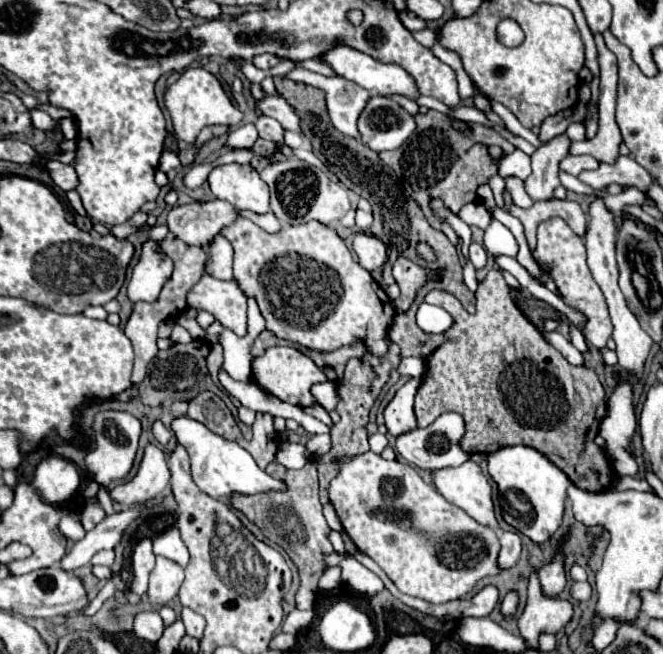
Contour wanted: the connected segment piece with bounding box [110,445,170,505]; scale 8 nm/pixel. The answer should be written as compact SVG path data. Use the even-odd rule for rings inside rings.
M148 445L138 475L126 481L124 485L116 485L110 491L110 499L120 505L146 503L156 495L160 495L168 485L168 481L170 481L170 471L164 459L164 451L154 445Z

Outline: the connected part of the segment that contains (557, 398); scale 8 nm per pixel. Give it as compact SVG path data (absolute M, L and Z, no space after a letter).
M492 269L486 275L486 283L490 283L490 317L466 313L460 303L452 303L452 295L446 291L430 291L424 299L426 303L446 309L454 317L454 325L444 331L446 341L426 359L426 373L418 387L414 405L418 427L428 427L436 417L440 417L440 413L456 411L466 423L464 437L460 439L460 447L466 453L492 453L506 445L528 445L558 465L576 487L586 491L608 489L612 483L612 469L604 451L594 443L598 423L604 415L604 391L598 375L592 369L570 365L556 349L552 349L552 345L546 343L542 333L510 299L510 287L498 269Z

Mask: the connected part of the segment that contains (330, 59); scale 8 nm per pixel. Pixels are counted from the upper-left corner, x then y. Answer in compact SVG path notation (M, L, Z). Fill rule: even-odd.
M334 45L328 53L324 53L324 57L318 57L318 61L330 65L334 69L336 75L348 79L348 81L354 81L358 85L362 85L364 89L368 91L374 91L378 95L392 95L392 93L398 93L398 95L406 95L410 99L416 99L418 91L416 91L416 83L414 79L398 65L390 65L390 63L380 63L372 57L368 57L366 53L360 53L358 49L352 49L348 45Z

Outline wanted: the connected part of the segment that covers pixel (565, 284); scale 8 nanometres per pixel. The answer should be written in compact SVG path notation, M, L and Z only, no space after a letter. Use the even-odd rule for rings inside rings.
M552 217L538 225L538 243L532 255L536 261L552 265L552 281L556 283L562 301L586 317L586 323L582 325L586 341L596 349L606 347L606 341L612 335L612 321L608 321L608 305L604 305L604 295L600 293L600 287L592 279L592 273L586 265L586 247L582 237L576 237L576 233L572 233L572 229L568 229L560 217Z

